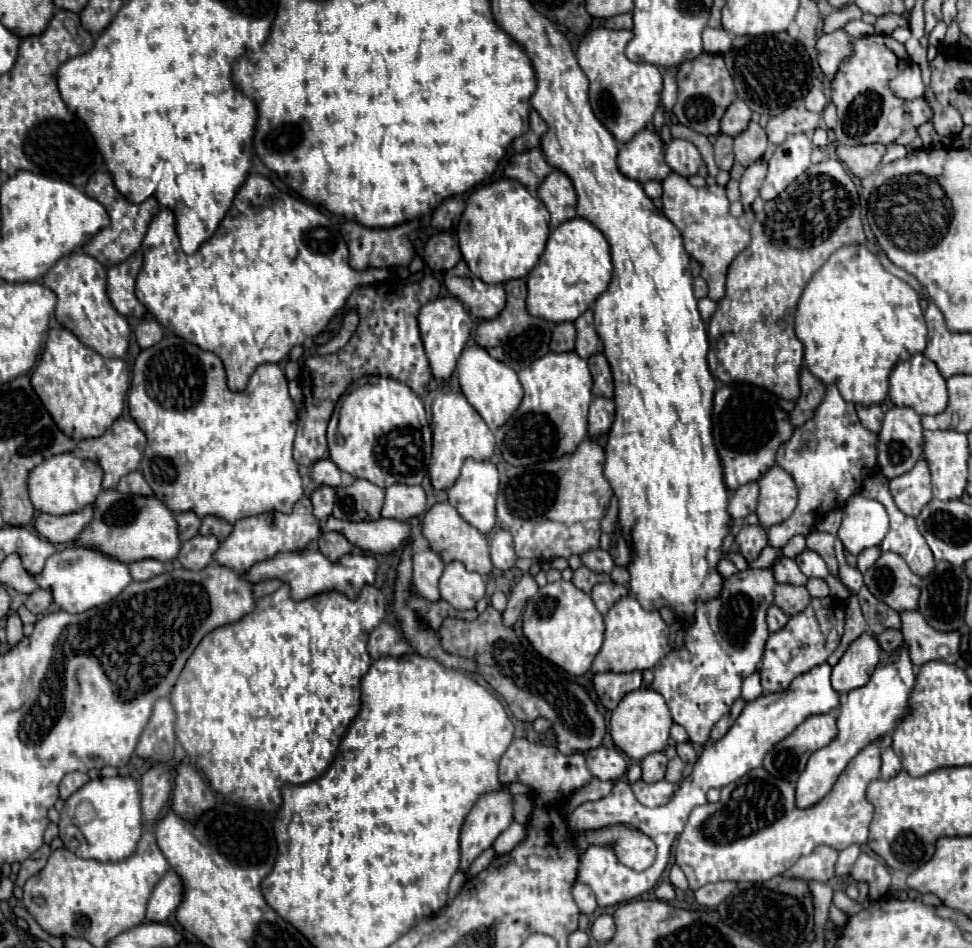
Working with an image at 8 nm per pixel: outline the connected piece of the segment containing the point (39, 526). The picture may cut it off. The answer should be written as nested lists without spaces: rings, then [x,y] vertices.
[[[86,506],[84,510],[64,514],[64,516],[52,516],[52,514],[38,514],[34,520],[36,532],[46,538],[52,544],[68,544],[72,542],[80,530],[92,520],[92,506]]]

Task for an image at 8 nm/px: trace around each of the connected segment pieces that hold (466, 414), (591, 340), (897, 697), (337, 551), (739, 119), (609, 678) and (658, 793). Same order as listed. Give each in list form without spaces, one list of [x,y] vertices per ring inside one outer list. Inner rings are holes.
[[[436,388],[428,392],[424,398],[428,422],[434,434],[434,448],[432,448],[432,462],[428,468],[432,486],[436,490],[448,490],[460,474],[460,468],[466,458],[474,460],[490,460],[494,454],[494,434],[480,418],[480,414],[468,404],[466,396],[456,388]]]
[[[586,310],[580,318],[576,318],[574,326],[576,326],[576,348],[574,348],[574,352],[580,358],[588,360],[592,354],[602,350],[602,342],[594,330],[592,310]]]
[[[906,644],[900,646],[896,654],[880,662],[870,678],[870,682],[862,688],[856,688],[842,698],[840,704],[840,714],[838,714],[838,736],[824,748],[816,750],[808,764],[806,770],[800,774],[796,780],[796,806],[808,808],[820,802],[834,786],[846,764],[872,740],[878,740],[884,734],[890,734],[896,726],[896,722],[908,712],[908,696],[914,686],[914,670],[912,662],[908,658],[908,648]]]
[[[324,532],[318,540],[318,548],[332,562],[338,562],[342,556],[352,552],[352,544],[338,532]]]
[[[734,100],[732,102],[732,106],[728,106],[728,110],[726,110],[726,114],[722,116],[722,120],[720,120],[720,132],[722,134],[728,134],[728,136],[738,136],[746,126],[748,126],[748,122],[750,122],[750,108],[748,108],[748,104],[744,102],[744,100]]]
[[[604,672],[592,678],[594,690],[606,710],[614,710],[618,702],[632,690],[642,688],[642,672],[628,672],[628,674],[614,674]]]
[[[638,780],[630,786],[632,786],[632,792],[636,794],[638,802],[644,804],[644,806],[660,806],[660,804],[668,802],[670,796],[674,794],[674,788],[676,788],[676,784],[672,784],[668,780],[660,780],[660,782],[654,782],[654,784]]]

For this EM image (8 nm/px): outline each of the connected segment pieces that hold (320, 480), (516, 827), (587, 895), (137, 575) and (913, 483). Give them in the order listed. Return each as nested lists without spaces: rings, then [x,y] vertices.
[[[322,458],[320,462],[316,462],[310,470],[310,478],[316,486],[322,486],[322,484],[328,484],[328,486],[340,486],[340,470],[338,466],[328,460],[328,458]]]
[[[512,822],[494,842],[494,850],[496,854],[508,854],[512,852],[522,840],[526,838],[526,826],[524,824],[518,824],[518,822]]]
[[[576,882],[576,884],[572,886],[572,896],[574,896],[574,900],[576,900],[580,912],[592,914],[592,912],[596,910],[596,898],[594,898],[592,890],[590,890],[586,884]]]
[[[152,558],[132,562],[128,568],[132,570],[134,580],[148,580],[148,578],[154,578],[154,576],[164,572],[164,564],[160,560],[152,560]]]
[[[920,460],[908,474],[890,480],[890,494],[896,506],[906,516],[916,516],[932,500],[930,472],[924,460]]]

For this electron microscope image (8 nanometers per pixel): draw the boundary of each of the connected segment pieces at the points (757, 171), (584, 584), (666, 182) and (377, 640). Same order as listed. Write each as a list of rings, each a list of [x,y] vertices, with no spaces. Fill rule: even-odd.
[[[764,160],[754,162],[752,166],[746,168],[746,172],[740,178],[740,194],[742,194],[740,200],[742,200],[742,204],[750,206],[754,202],[754,198],[758,196],[760,186],[762,186],[762,182],[766,178],[766,172],[768,172],[768,166],[766,166]]]
[[[580,566],[578,570],[574,570],[574,578],[572,578],[572,584],[584,592],[590,592],[592,586],[596,582],[604,582],[606,580],[606,574],[596,574],[592,570],[588,570],[586,566]]]
[[[670,172],[662,180],[662,202],[664,202],[664,216],[680,230],[682,238],[686,232],[686,252],[702,264],[702,278],[708,284],[708,296],[712,300],[720,300],[726,292],[726,272],[730,262],[748,246],[750,242],[750,224],[754,214],[744,214],[734,218],[730,214],[730,200],[726,198],[726,188],[720,184],[694,188],[684,176]],[[700,250],[706,250],[708,256],[702,256]]]
[[[382,622],[372,634],[370,634],[370,640],[368,640],[368,654],[376,660],[376,658],[382,658],[382,656],[392,656],[392,658],[398,658],[400,654],[406,654],[408,652],[408,644],[404,642],[402,634],[392,628],[390,624]]]

